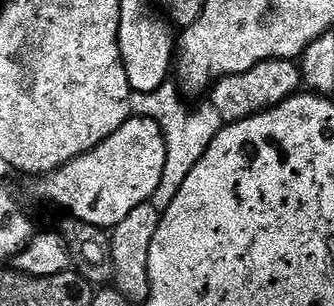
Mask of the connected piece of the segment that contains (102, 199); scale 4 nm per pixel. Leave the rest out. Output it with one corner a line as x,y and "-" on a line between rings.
134,115
92,151
72,159
67,165
61,165
54,173
45,174
41,178
42,197
62,209
70,209
66,211
76,219
110,231
120,223
120,219
153,198
156,187
160,187
160,175
164,175
165,158
166,140
162,128
150,117

